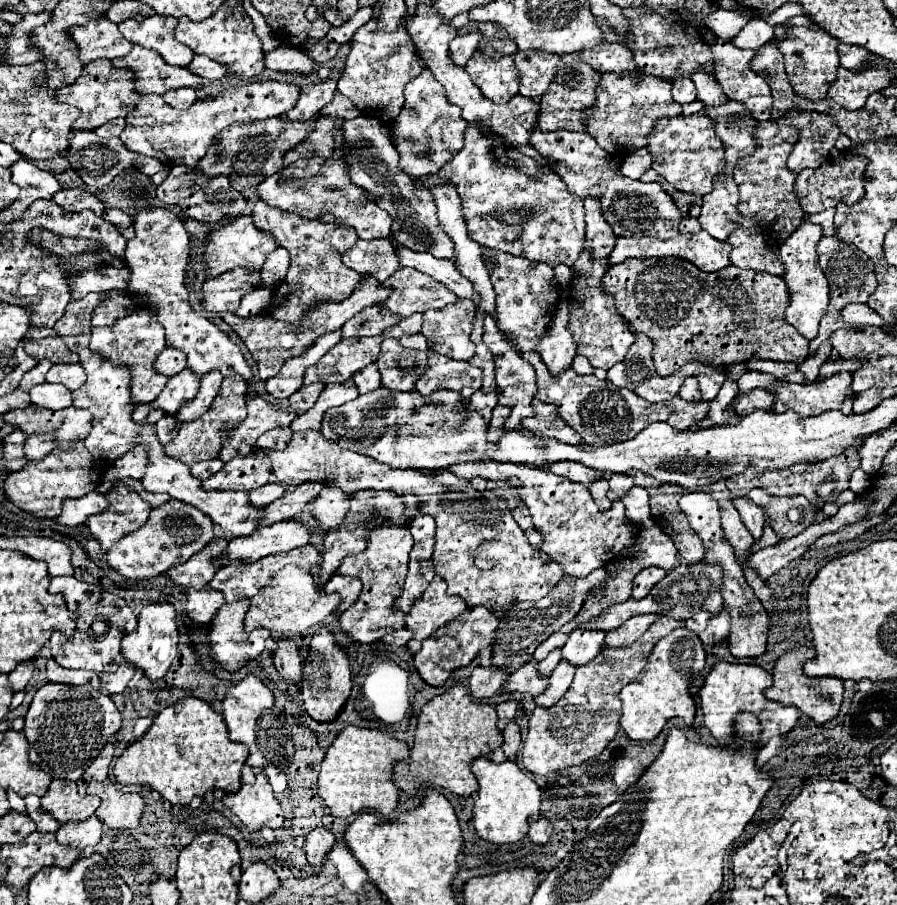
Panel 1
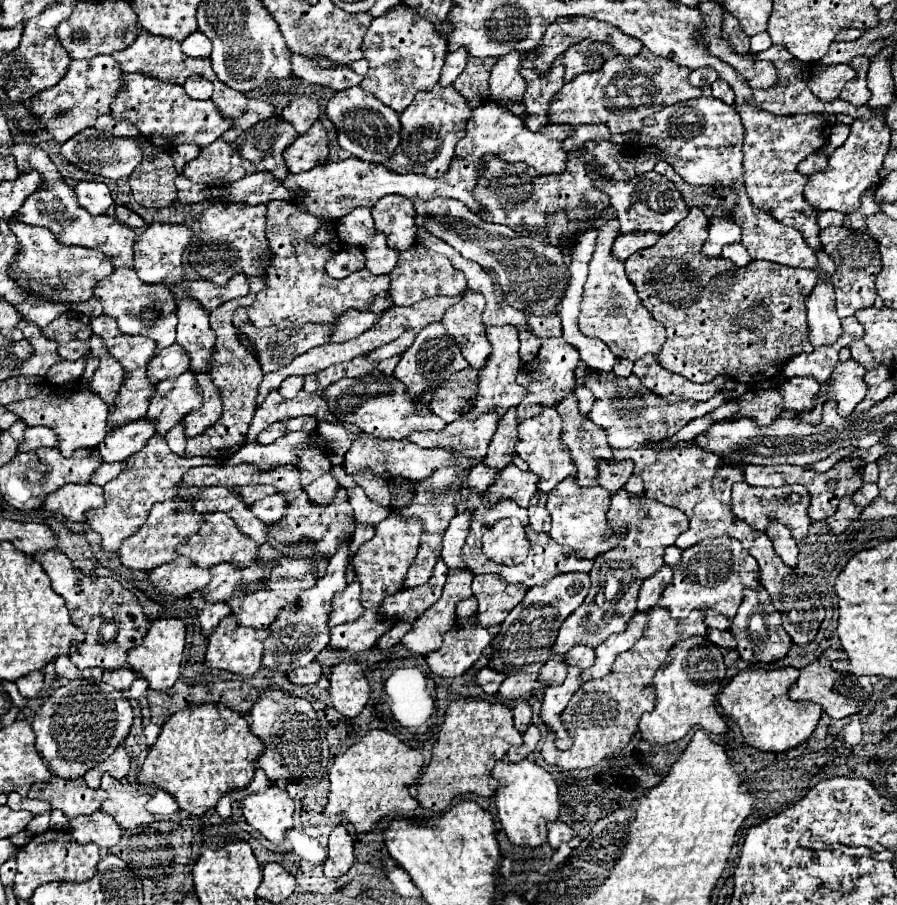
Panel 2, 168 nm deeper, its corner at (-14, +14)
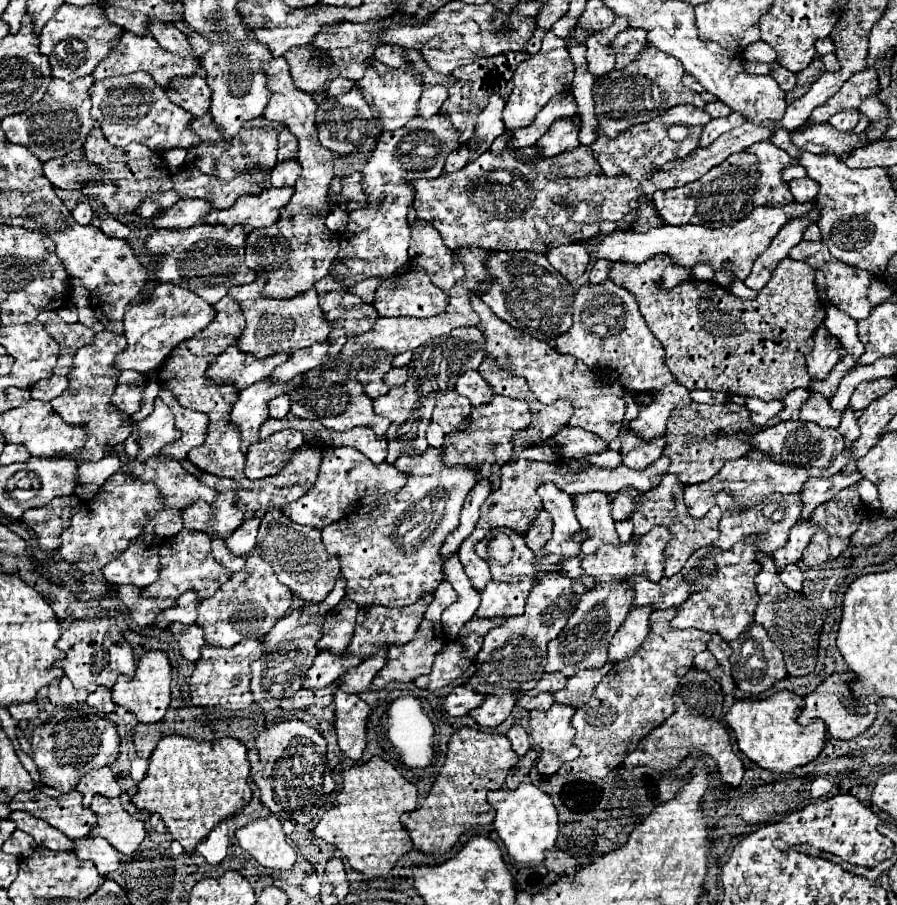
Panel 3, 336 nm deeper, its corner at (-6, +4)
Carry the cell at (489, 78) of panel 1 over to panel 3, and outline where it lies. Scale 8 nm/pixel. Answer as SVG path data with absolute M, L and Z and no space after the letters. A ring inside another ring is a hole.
M492 94L492 98L488 98L488 106L478 116L478 124L474 130L476 138L478 138L478 146L476 146L476 150L470 152L470 160L478 158L482 152L486 152L488 146L492 144L492 140L506 130L504 122L502 122L504 104L506 104L506 100L500 98L498 94Z

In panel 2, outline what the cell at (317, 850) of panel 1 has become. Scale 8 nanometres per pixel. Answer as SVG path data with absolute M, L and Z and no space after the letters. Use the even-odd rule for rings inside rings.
M344 826L332 830L328 838L328 860L324 864L324 874L328 878L340 878L354 864L354 844Z

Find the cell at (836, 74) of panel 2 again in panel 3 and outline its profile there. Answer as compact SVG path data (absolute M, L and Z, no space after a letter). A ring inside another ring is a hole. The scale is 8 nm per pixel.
M862 70L860 74L854 74L844 82L844 86L824 102L824 106L818 106L812 110L814 122L826 122L832 114L844 110L844 108L858 108L862 98L870 96L878 88L878 74L872 70Z

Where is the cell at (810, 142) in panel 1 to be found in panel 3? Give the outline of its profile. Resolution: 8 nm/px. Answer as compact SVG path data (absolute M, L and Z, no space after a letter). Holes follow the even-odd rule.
M804 176L804 178L798 178L798 180L790 182L790 192L792 192L796 202L810 202L818 194L818 184L812 178Z

